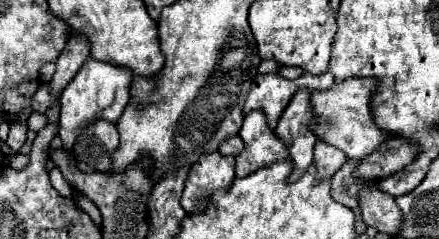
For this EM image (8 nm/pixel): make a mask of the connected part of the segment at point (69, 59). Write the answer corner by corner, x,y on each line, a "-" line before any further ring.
72,36
68,40
66,48
62,50
62,54
56,60
56,74
48,82
48,88
54,98
58,98
60,92
68,86
68,82
72,82
76,72
88,60
88,54
90,54
88,40
84,40
82,36

